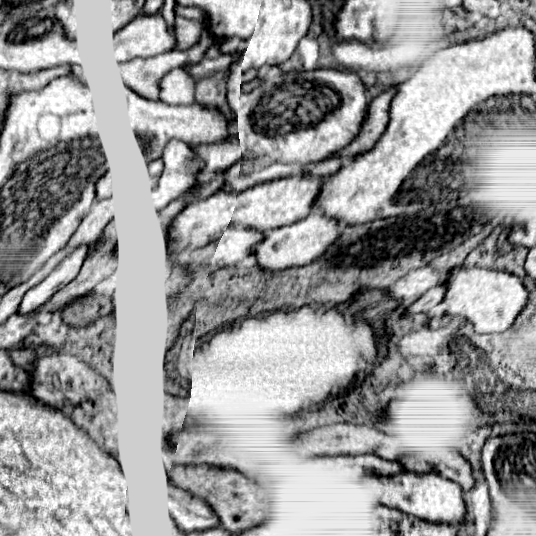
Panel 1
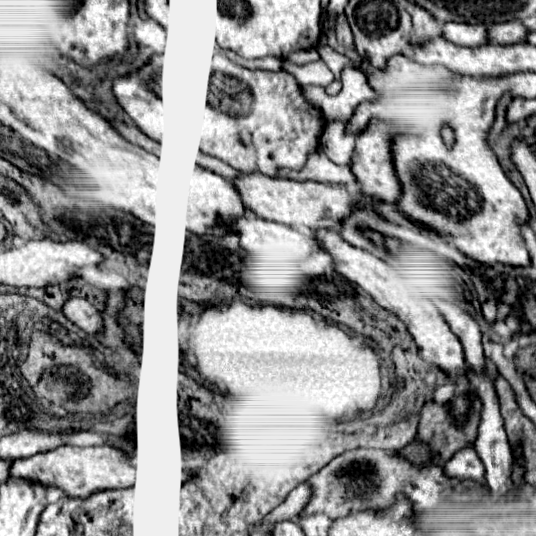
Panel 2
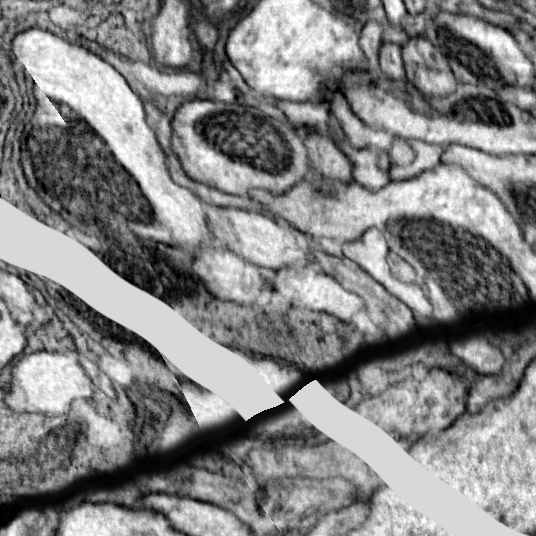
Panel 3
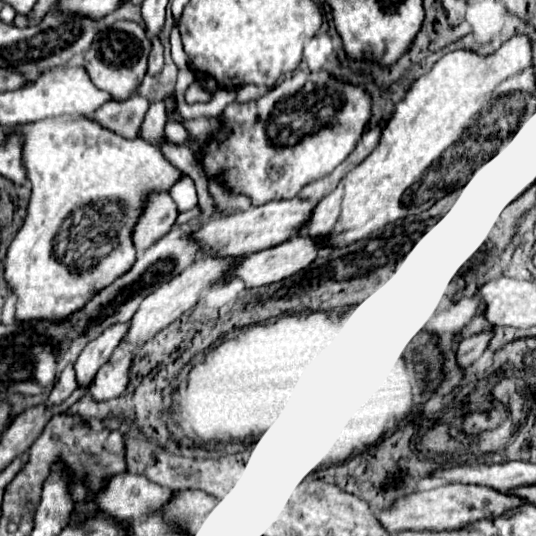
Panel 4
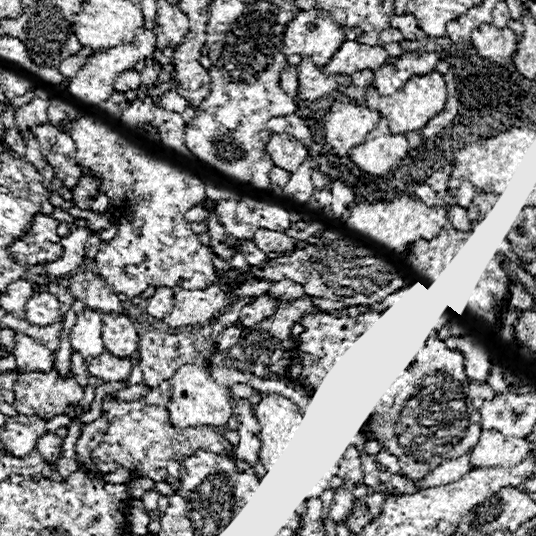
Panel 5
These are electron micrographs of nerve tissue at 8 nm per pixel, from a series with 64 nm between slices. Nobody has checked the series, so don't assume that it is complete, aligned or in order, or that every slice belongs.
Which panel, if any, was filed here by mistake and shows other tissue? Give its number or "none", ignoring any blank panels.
5

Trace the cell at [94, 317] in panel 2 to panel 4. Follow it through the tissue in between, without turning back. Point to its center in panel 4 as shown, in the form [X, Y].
[469, 348]

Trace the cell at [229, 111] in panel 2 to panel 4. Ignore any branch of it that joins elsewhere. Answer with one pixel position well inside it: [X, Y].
[268, 151]

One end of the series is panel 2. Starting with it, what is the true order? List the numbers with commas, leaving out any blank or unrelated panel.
2, 4, 1, 3

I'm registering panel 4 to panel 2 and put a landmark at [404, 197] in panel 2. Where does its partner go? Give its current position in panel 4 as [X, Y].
[119, 238]

